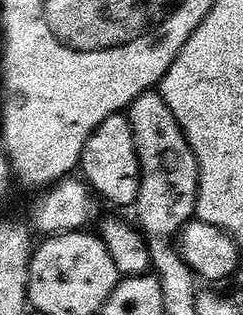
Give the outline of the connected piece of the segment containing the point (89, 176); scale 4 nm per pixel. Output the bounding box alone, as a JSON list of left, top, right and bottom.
[79,113,141,208]

